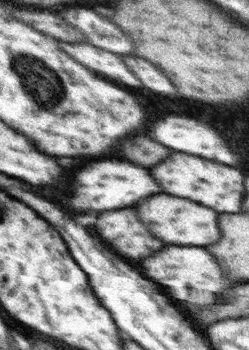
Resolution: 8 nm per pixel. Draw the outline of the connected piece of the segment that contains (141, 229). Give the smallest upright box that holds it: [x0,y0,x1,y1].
[95,209,165,259]

